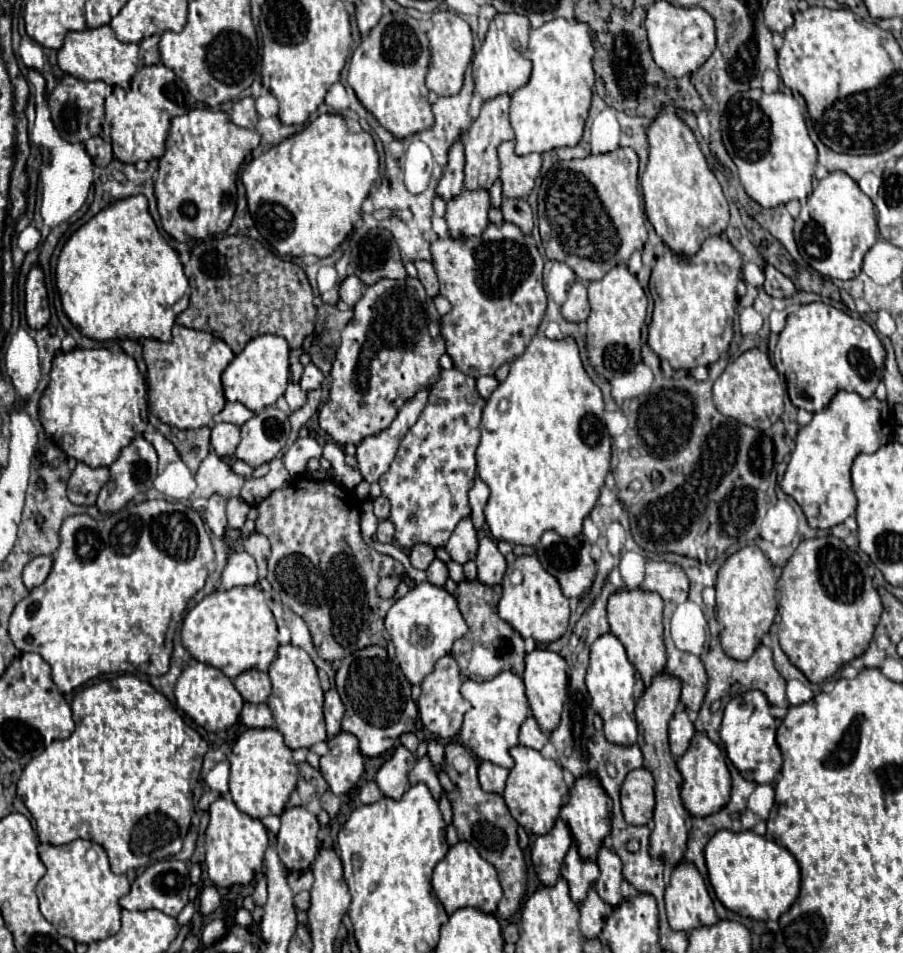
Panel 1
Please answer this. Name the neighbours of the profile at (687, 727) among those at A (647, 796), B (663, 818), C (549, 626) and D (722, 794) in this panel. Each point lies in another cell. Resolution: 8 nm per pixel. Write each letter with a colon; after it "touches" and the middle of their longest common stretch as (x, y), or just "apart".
A: apart
B: touches (668, 735)
C: apart
D: touches (687, 746)

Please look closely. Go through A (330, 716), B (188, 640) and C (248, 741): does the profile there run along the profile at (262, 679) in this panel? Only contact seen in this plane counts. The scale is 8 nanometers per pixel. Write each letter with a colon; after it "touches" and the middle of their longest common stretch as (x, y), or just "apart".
A: apart
B: touches (250, 669)
C: apart

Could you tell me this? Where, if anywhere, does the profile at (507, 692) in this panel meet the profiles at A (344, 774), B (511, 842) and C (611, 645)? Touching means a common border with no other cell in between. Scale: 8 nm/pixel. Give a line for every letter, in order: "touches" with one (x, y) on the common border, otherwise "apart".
A: apart
B: touches (462, 743)
C: apart

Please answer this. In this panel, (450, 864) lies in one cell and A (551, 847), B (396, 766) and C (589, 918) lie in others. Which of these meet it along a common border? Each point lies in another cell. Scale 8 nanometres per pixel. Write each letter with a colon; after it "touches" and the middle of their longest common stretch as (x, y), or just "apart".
A: apart
B: apart
C: apart

